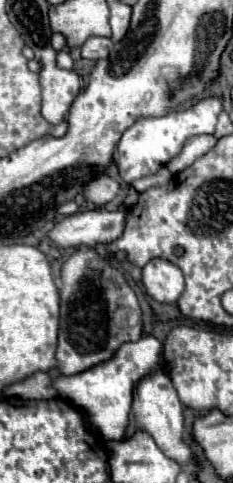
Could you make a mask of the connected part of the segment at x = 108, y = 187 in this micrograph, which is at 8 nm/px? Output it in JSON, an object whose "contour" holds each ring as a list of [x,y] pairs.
{"contour":[[[102,172],[84,186],[84,196],[90,202],[110,202],[118,194],[118,188],[120,184],[112,176]]]}

